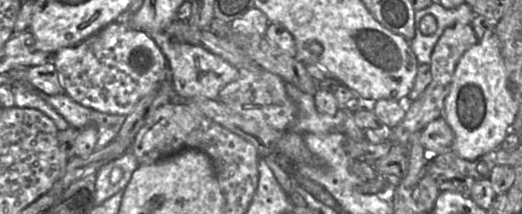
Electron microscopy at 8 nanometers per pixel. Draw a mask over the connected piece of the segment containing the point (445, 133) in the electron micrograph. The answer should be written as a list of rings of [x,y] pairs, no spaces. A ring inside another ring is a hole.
[[[443,116],[428,123],[421,132],[421,144],[426,160],[451,152],[454,139],[454,132]]]

